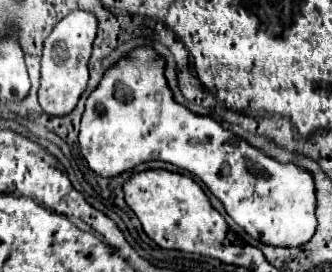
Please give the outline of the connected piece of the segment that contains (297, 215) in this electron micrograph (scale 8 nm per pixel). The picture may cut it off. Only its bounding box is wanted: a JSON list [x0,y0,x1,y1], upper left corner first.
[80,48,316,246]

